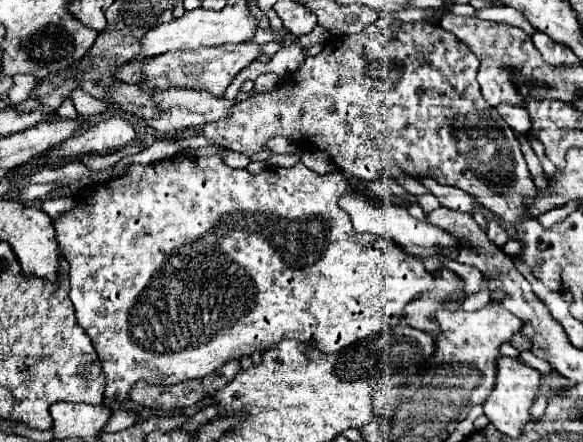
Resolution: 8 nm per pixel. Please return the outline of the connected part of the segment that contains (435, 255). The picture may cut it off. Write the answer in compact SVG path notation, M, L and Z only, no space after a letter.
M346 194L340 198L340 208L346 210L352 218L352 224L354 224L354 230L356 232L372 232L372 234L378 234L378 236L388 236L392 238L398 246L402 246L406 252L418 256L424 260L426 268L434 274L438 274L444 264L442 260L448 258L444 254L444 250L450 250L450 248L458 248L458 240L454 240L454 236L450 236L448 232L440 230L438 226L432 226L428 222L420 222L416 220L414 216L408 214L406 208L398 208L398 206L390 206L390 204L382 204L382 206L374 206L372 200L368 200L366 196L362 194Z

